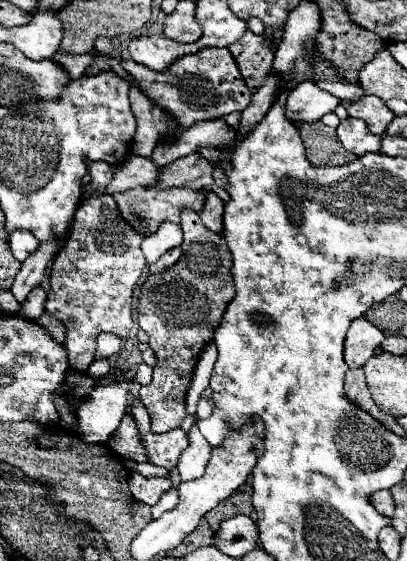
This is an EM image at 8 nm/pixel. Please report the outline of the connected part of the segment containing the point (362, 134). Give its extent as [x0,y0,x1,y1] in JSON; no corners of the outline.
[338,118,382,156]

